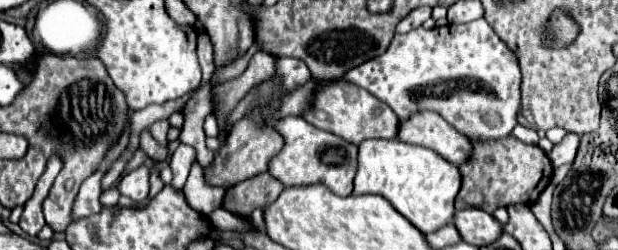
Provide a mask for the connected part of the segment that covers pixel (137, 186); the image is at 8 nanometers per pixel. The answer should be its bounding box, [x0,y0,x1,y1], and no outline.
[118,166,148,202]

